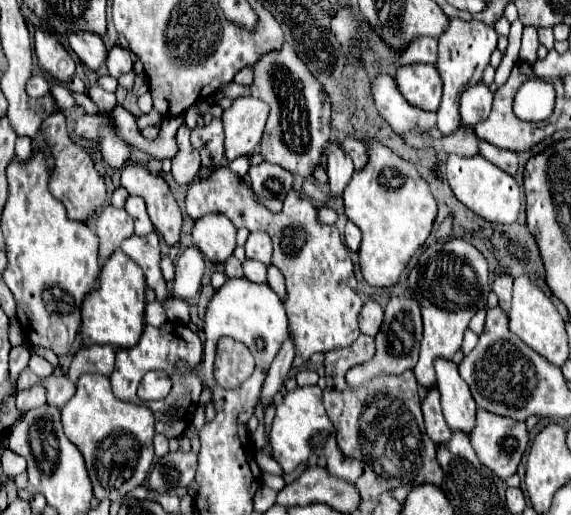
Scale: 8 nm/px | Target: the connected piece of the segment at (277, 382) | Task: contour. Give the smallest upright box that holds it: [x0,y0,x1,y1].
[262,337,296,399]

